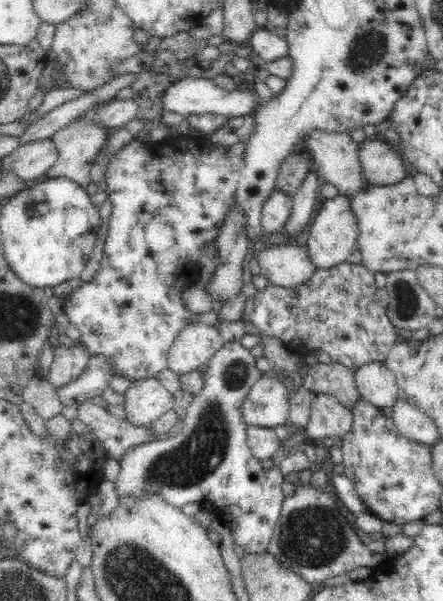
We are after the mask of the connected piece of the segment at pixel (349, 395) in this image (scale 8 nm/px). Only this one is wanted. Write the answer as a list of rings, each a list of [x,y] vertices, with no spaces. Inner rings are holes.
[[[336,362],[314,364],[305,378],[304,388],[315,393],[328,393],[352,410],[361,399],[355,383],[355,371]]]

